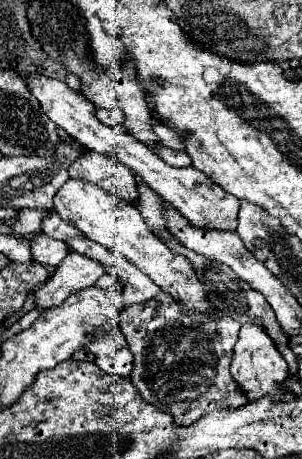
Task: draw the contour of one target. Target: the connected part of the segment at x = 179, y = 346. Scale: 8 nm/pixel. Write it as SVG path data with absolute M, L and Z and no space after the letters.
M160 293L142 307L126 307L118 325L134 355L132 385L142 393L144 401L174 413L176 425L192 425L206 413L246 405L246 397L238 393L230 377L232 353L242 327L238 321L222 313L218 317L186 313L182 305L170 301L168 293Z

